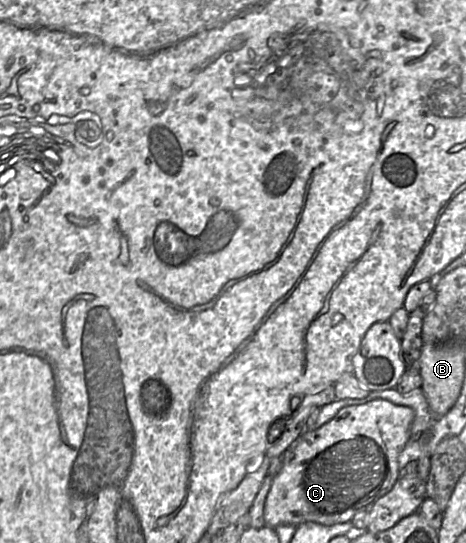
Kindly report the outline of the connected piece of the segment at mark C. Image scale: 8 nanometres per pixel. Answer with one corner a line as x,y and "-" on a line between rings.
374,399
361,405
342,408
330,421
315,430
306,430
283,454
283,463
273,477
264,507
265,526
298,526
315,522
325,526
350,522
360,510
369,511
372,505
392,490
401,476
399,455
410,438
414,410
385,399

